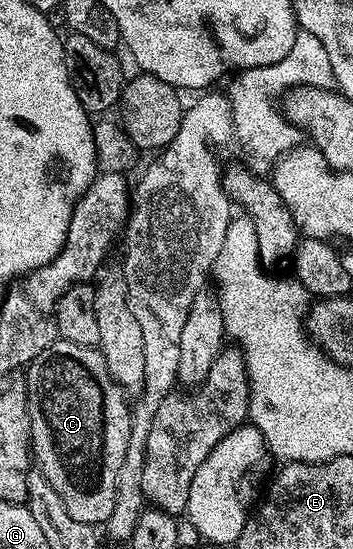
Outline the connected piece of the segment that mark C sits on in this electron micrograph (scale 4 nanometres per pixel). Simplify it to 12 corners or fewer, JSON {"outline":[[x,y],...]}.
{"outline":[[98,348],[25,365],[37,471],[105,525],[131,405]]}

